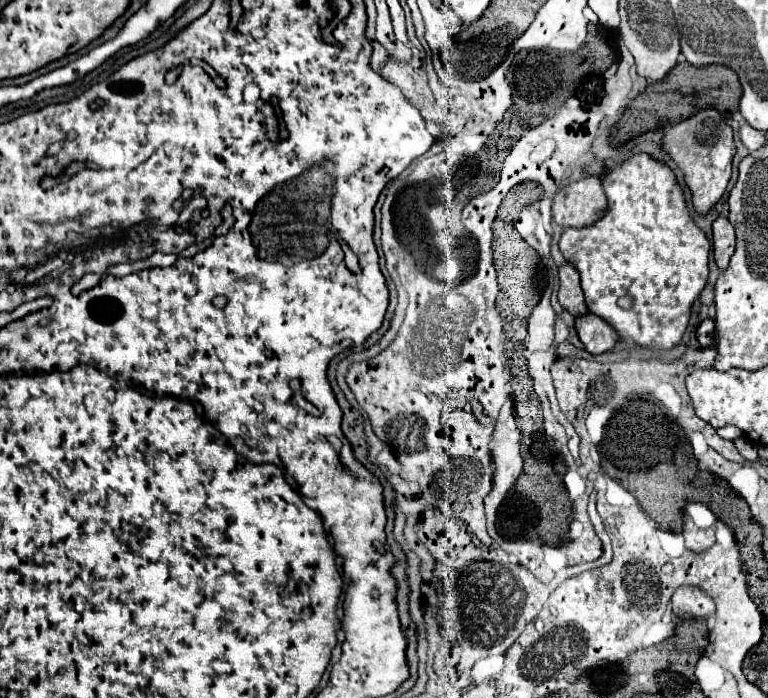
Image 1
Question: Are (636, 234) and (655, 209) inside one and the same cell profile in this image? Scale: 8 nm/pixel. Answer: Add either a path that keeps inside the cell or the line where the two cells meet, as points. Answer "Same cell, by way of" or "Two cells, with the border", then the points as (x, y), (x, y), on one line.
Same cell, by way of (634, 227)

